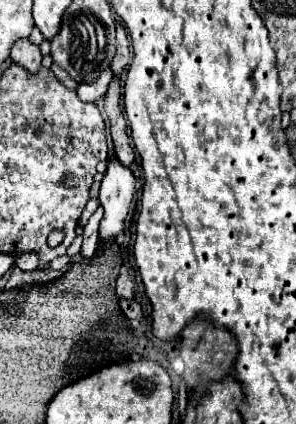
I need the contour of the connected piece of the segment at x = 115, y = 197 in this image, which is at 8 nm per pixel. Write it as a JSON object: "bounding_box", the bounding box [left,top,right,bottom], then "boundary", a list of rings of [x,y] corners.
{"bounding_box":[100,160,134,242],"boundary":[[[118,160],[108,162],[108,170],[104,174],[102,186],[100,186],[100,206],[104,208],[104,218],[100,220],[100,240],[112,242],[118,238],[118,234],[124,230],[124,220],[130,210],[132,198],[134,198],[134,176],[132,170],[126,166],[120,166]]]}

